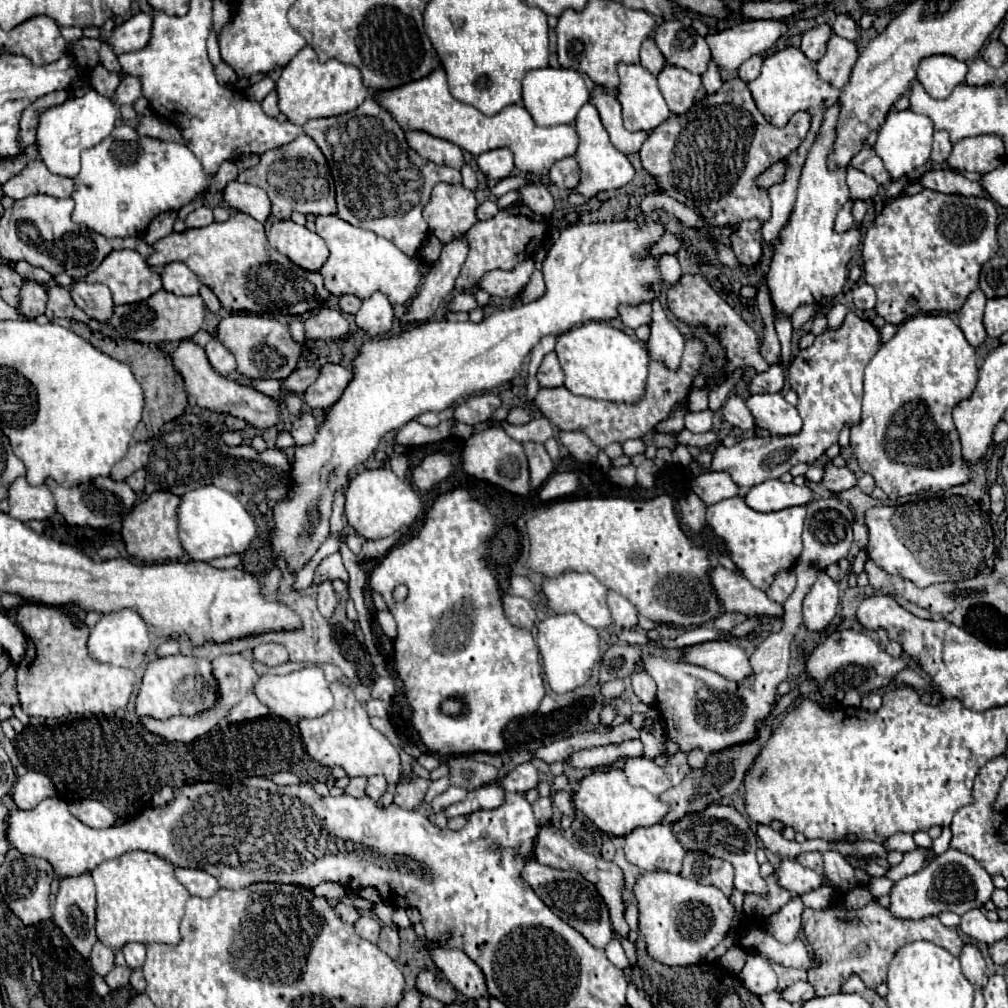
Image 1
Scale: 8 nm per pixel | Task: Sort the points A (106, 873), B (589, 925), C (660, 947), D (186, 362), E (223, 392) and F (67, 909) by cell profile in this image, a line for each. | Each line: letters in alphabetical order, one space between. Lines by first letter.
A
B
C
D E
F

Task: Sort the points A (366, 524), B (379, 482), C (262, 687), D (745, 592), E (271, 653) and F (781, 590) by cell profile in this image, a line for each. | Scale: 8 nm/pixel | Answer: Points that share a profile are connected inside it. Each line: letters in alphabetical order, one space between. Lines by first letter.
A B
C
D
E
F

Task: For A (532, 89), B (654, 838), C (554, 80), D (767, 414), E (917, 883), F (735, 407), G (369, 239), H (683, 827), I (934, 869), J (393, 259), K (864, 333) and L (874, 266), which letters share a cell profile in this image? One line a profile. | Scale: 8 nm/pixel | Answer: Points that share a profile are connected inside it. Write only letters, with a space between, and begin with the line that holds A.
A C
B
D
E I
F
G J
H
K
L

